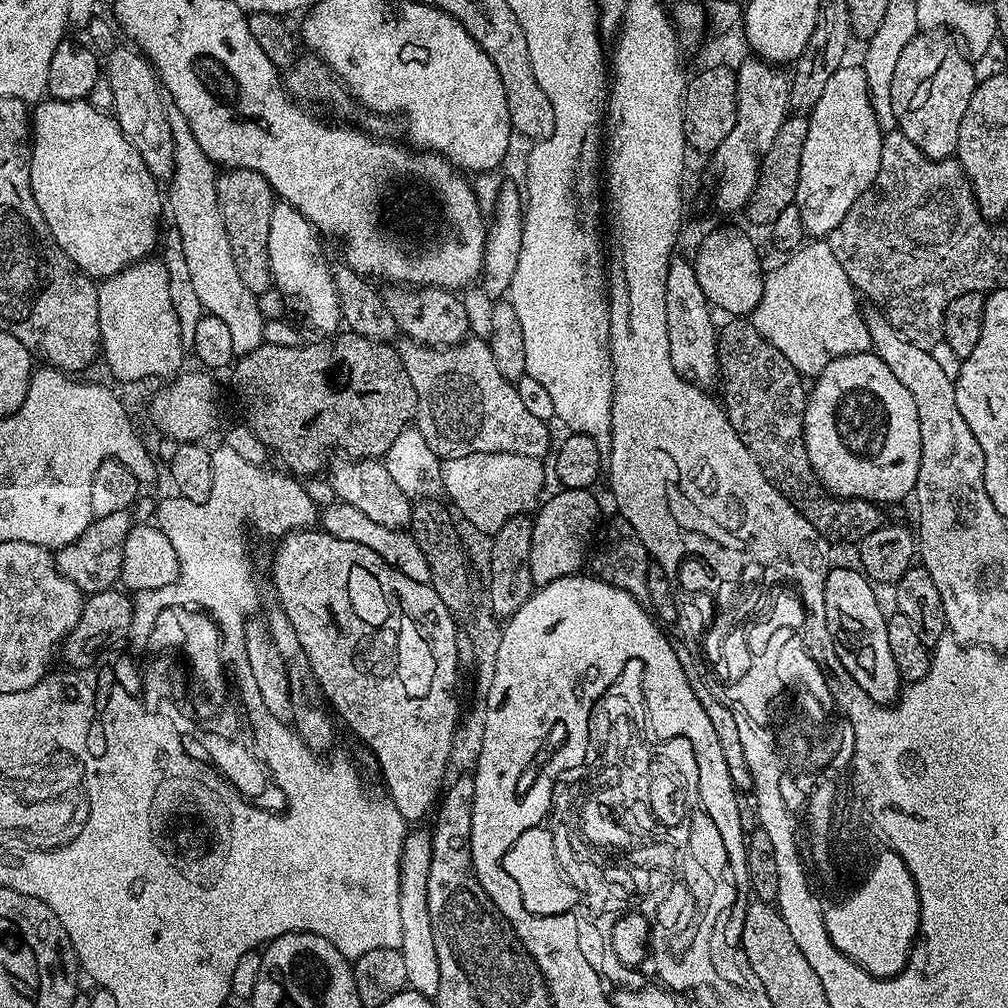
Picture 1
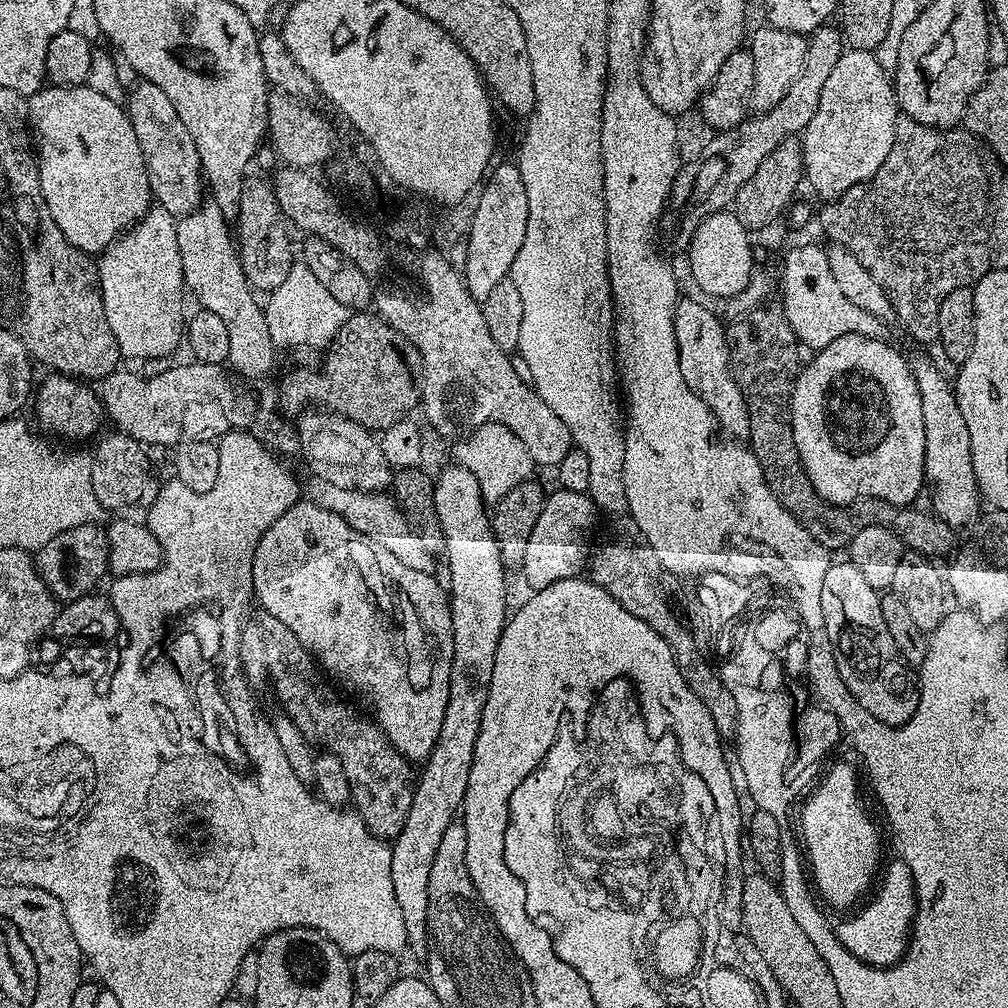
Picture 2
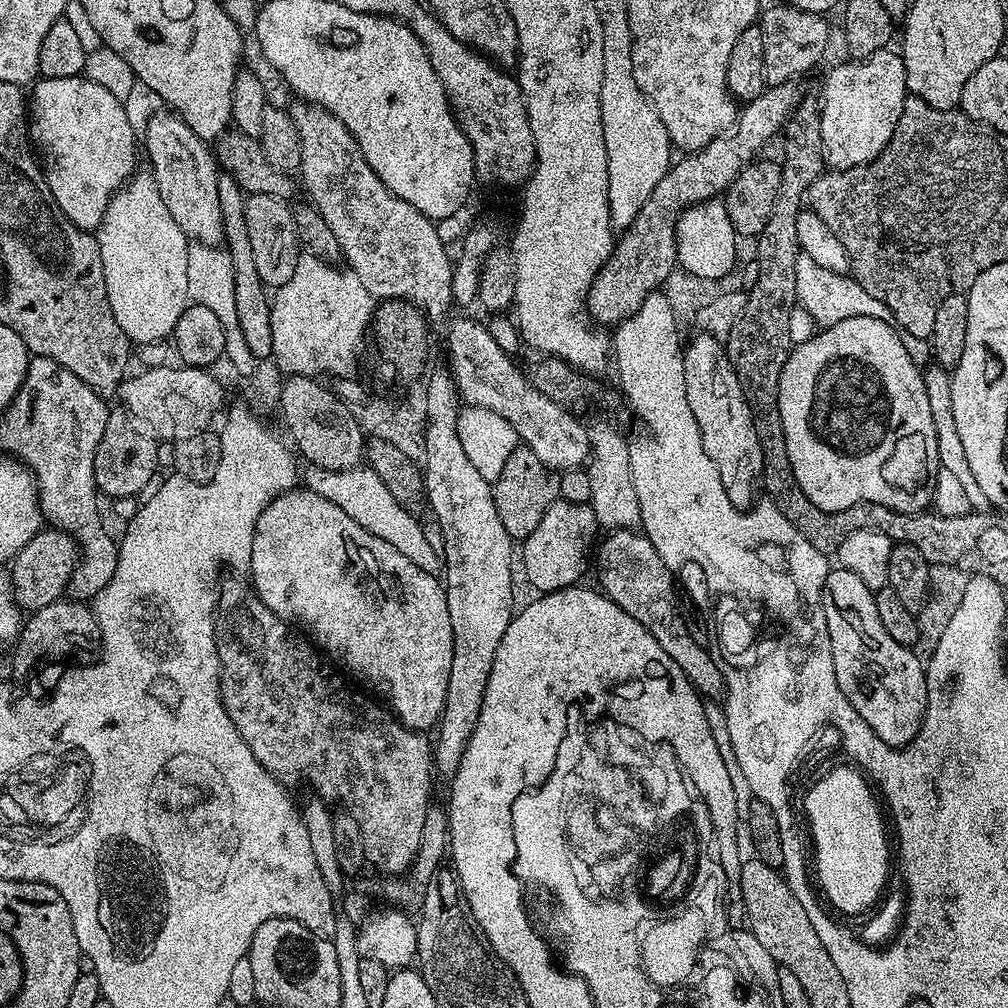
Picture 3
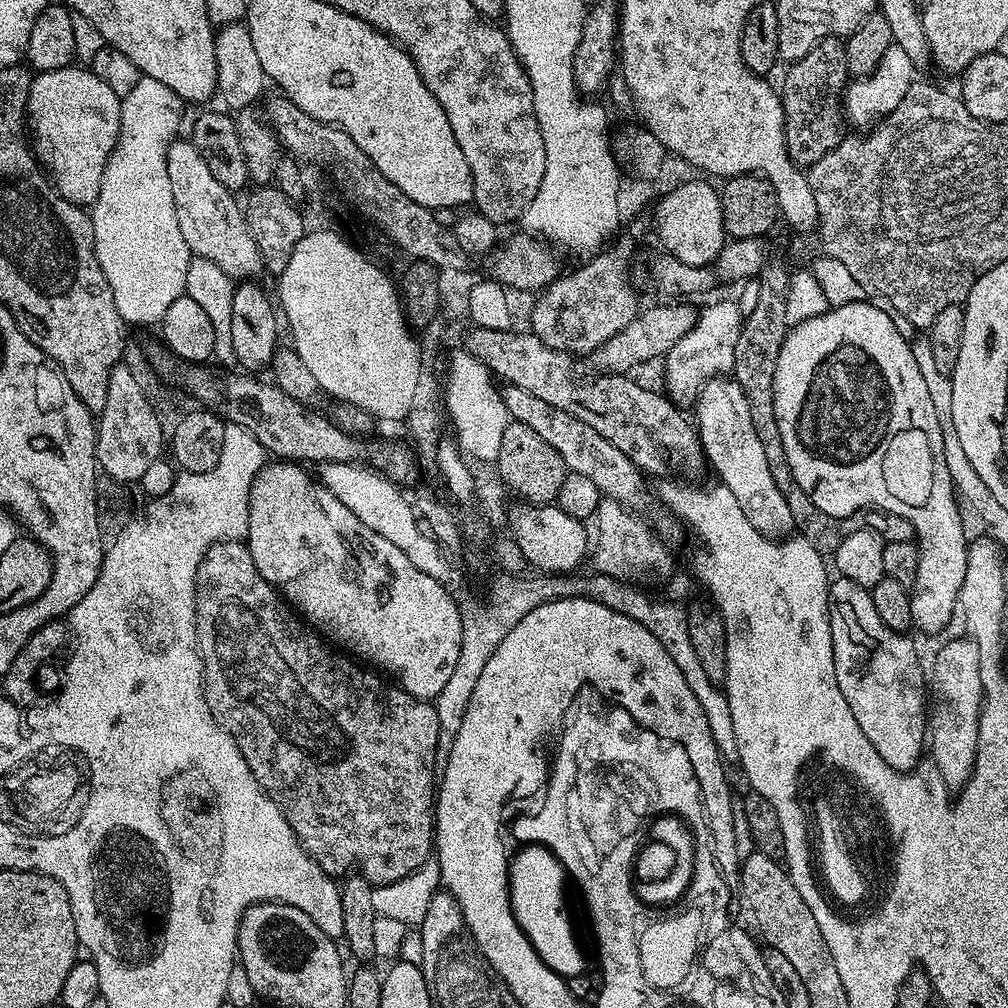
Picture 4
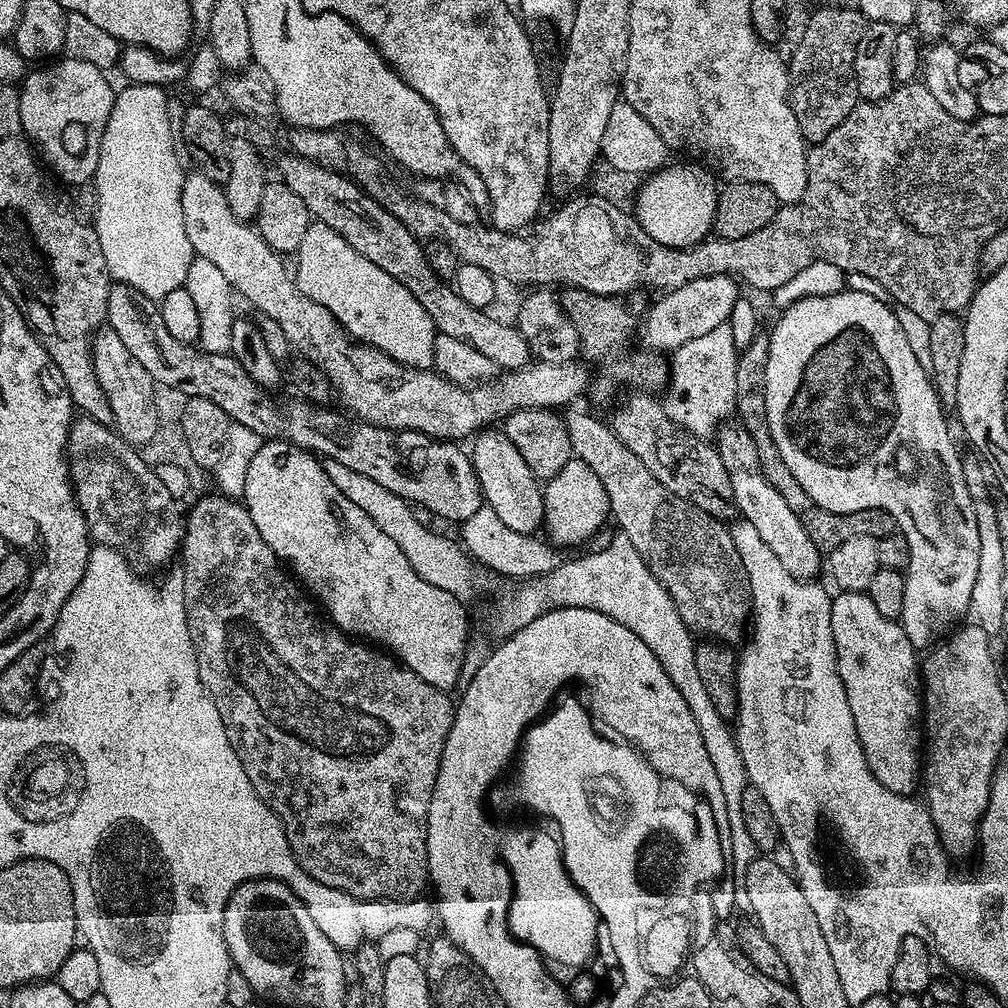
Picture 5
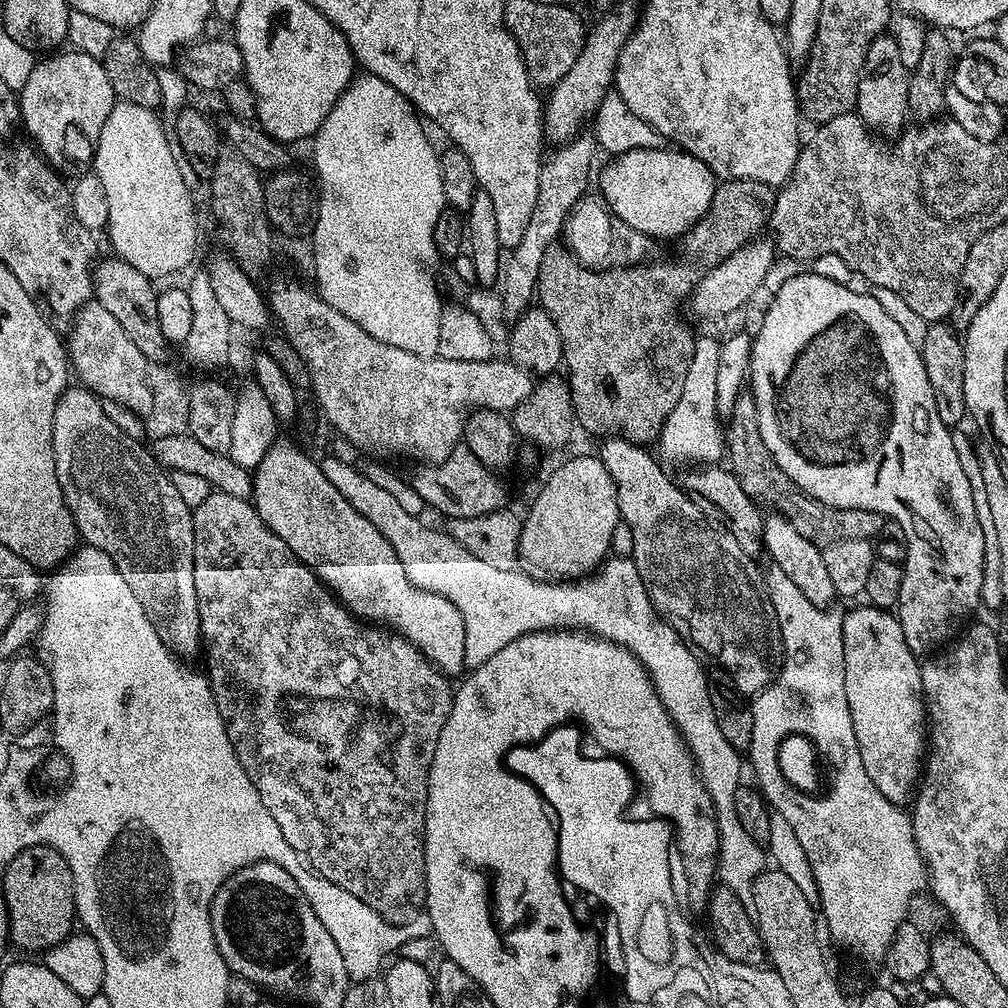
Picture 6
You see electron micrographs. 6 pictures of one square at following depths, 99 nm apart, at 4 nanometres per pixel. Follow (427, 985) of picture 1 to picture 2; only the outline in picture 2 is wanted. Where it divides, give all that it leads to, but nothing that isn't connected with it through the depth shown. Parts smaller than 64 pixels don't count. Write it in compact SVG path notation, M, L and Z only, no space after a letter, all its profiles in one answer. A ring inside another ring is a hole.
M449 463L435 473L434 507L444 532L443 555L448 555L446 591L452 605L452 641L454 658L450 662L450 698L446 698L446 714L438 742L423 761L412 789L410 814L396 839L391 841L390 882L394 882L394 898L402 910L406 926L407 947L423 957L428 950L428 910L430 908L430 869L434 854L446 834L446 826L457 819L464 806L466 786L470 782L470 766L474 762L474 746L482 726L482 710L490 694L490 678L494 678L494 662L502 630L510 615L508 580L494 538L489 509L482 498L478 478L461 464Z

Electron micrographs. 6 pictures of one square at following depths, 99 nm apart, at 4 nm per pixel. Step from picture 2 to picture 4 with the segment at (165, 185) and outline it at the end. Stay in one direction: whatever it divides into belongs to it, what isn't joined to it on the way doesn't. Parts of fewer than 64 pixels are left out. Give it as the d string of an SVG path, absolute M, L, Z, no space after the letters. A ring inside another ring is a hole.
M177 138L168 145L166 154L166 174L170 174L170 191L174 194L174 214L178 214L178 230L182 230L182 238L186 238L186 246L192 256L201 256L214 266L220 267L225 274L236 282L248 282L259 272L265 271L264 259L256 248L254 234L250 234L248 223L244 217L241 201L236 201L233 189L222 186L210 166L206 166L206 158L197 150L195 144L188 138Z

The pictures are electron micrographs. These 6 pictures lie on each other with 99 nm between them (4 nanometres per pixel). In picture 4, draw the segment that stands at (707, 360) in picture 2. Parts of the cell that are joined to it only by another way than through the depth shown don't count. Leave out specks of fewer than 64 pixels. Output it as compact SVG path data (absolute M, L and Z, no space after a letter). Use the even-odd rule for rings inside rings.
M727 375L716 376L708 380L700 389L694 405L694 424L704 448L704 458L709 469L716 471L715 479L725 484L734 494L742 514L763 536L784 538L793 531L794 525L790 506L770 474L770 462L766 462L766 453L758 433L754 431L754 422L750 419L750 406L746 406L746 394L738 386L735 378Z

